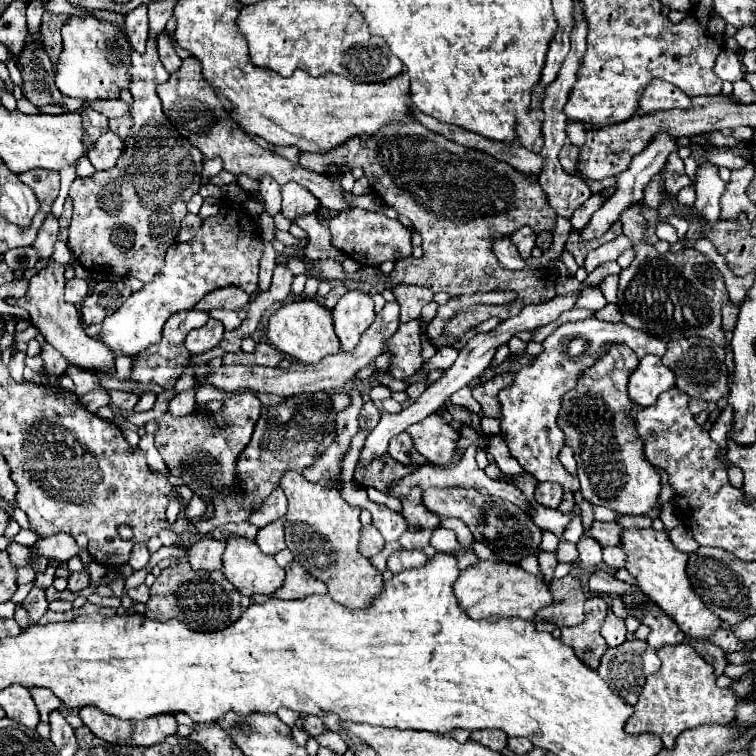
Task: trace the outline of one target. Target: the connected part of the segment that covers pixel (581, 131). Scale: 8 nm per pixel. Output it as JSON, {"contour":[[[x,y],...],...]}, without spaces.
{"contour":[[[569,120],[567,124],[567,136],[573,144],[581,146],[585,142],[585,124],[581,124],[579,120]]]}

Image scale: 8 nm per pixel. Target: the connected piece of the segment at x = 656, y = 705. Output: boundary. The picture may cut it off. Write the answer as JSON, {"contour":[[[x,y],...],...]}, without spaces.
{"contour":[[[691,644],[663,646],[657,650],[661,670],[647,678],[647,684],[639,696],[633,716],[627,720],[625,730],[629,734],[653,732],[663,740],[667,750],[673,748],[675,738],[689,728],[701,724],[729,724],[735,720],[737,696],[731,688],[719,688],[715,684],[713,668],[691,648]]]}

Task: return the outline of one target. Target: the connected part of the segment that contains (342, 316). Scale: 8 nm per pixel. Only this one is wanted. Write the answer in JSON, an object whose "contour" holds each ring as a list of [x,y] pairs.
{"contour":[[[349,290],[339,298],[331,312],[335,332],[341,340],[341,348],[345,352],[351,352],[359,344],[359,338],[365,328],[371,326],[371,322],[375,320],[373,298],[363,290]]]}

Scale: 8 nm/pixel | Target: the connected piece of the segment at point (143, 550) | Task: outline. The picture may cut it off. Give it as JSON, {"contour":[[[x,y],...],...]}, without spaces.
{"contour":[[[141,542],[141,544],[137,544],[137,546],[133,548],[131,558],[129,558],[129,566],[131,566],[133,570],[141,570],[141,568],[147,566],[147,562],[149,562],[149,550],[147,550],[147,546]]]}

